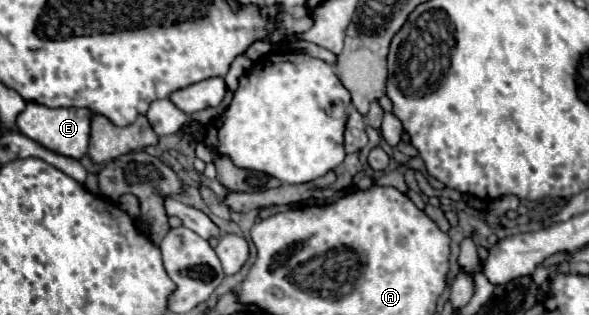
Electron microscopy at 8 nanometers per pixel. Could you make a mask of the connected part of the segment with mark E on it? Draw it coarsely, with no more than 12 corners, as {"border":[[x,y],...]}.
{"border":[[29,102],[17,130],[51,152],[81,160],[89,144],[85,108]]}

